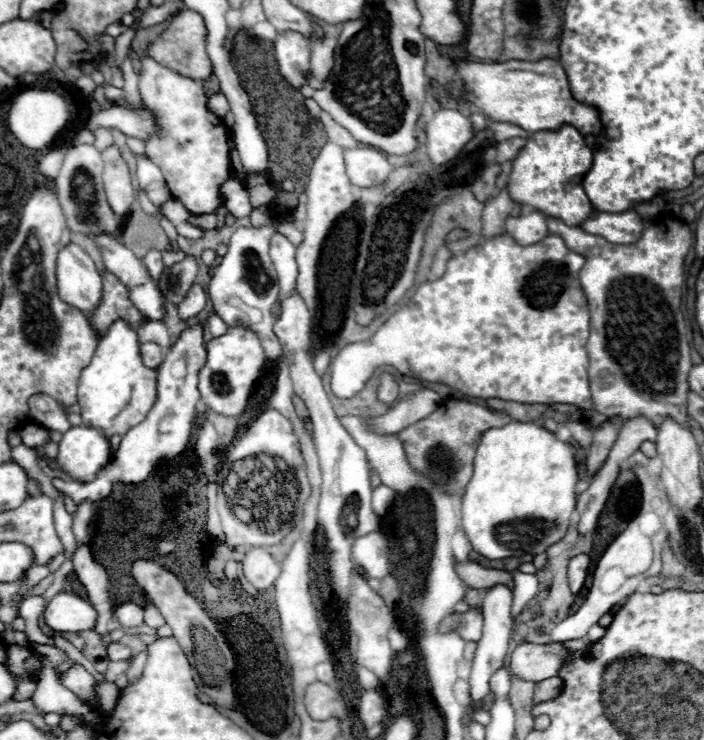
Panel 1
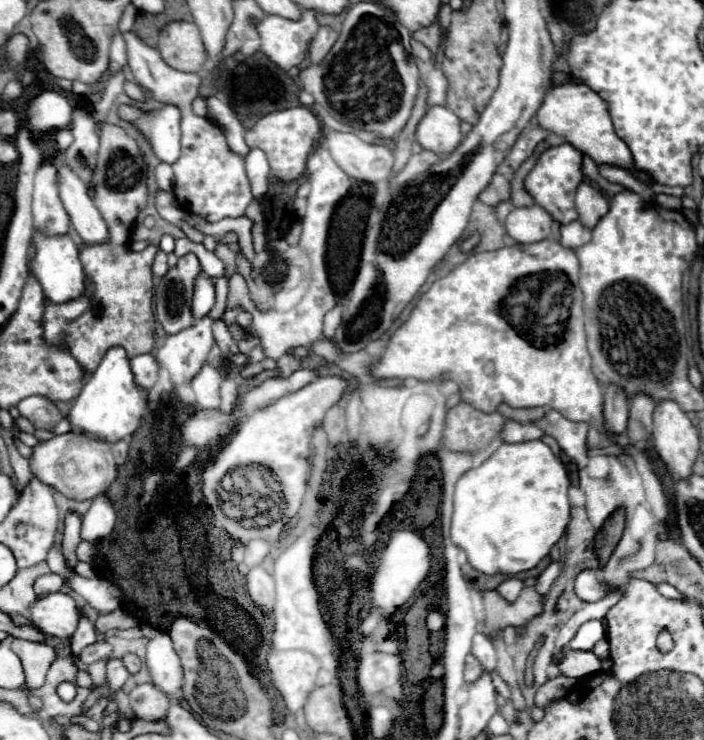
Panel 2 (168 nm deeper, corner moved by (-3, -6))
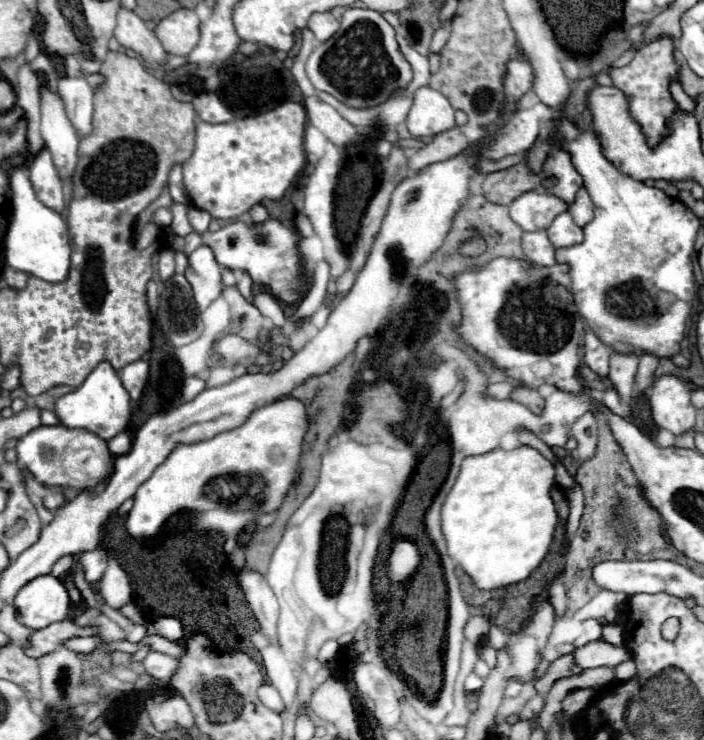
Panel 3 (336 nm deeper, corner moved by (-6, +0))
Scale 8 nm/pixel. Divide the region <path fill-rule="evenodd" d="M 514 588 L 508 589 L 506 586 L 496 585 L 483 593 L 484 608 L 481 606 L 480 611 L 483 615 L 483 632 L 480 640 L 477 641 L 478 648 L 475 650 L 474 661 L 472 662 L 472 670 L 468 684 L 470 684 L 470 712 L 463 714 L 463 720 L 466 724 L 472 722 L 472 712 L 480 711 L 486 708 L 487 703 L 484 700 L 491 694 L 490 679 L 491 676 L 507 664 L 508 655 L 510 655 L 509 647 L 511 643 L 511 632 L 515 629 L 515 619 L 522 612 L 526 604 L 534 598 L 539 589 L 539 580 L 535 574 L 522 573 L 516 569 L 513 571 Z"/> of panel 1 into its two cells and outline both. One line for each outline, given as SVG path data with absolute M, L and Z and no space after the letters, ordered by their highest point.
M516 569L513 571L513 606L511 607L512 619L522 612L526 604L534 598L539 589L539 580L535 574L522 573Z
M496 585L483 593L484 608L481 606L480 611L483 615L483 632L480 640L477 641L478 648L475 650L474 661L472 662L472 670L468 684L470 684L470 712L463 714L463 720L466 724L472 722L472 712L480 711L481 708L486 708L487 703L484 700L491 694L490 679L491 676L507 664L508 655L510 655L509 647L511 643L511 632L515 629L515 619L511 616L511 607L513 606L513 589L508 589L506 586Z

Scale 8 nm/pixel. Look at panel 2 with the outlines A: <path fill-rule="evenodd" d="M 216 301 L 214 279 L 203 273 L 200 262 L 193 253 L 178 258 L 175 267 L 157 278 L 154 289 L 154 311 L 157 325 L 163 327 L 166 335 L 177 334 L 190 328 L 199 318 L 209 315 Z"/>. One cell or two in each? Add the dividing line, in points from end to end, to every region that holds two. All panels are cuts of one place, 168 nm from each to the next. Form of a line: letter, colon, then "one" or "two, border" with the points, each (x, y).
A: two, border (202, 272), (195, 279), (190, 305), (192, 318), (195, 321)

